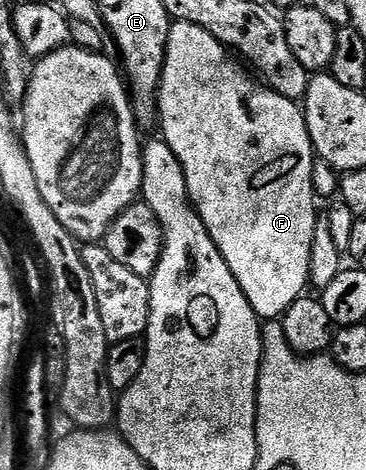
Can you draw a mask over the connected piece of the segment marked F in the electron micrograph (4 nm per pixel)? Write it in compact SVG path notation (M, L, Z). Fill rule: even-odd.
M172 22L163 76L159 86L158 122L161 127L163 123L162 142L167 143L169 149L173 149L177 161L181 161L183 172L187 178L187 192L191 195L192 204L195 210L199 212L209 237L213 237L213 245L217 245L221 257L225 257L233 277L237 277L237 281L256 315L259 316L260 320L271 321L276 318L275 291L295 291L291 293L299 293L302 292L299 290L303 286L306 288L309 283L309 261L311 260L315 220L317 218L317 212L315 212L315 163L317 164L317 156L309 137L307 117L301 110L300 104L296 100L281 97L262 82L259 82L260 84L254 83L250 74L252 75L252 72L228 48L219 43L217 37L213 37L205 29L201 29L201 25Z

